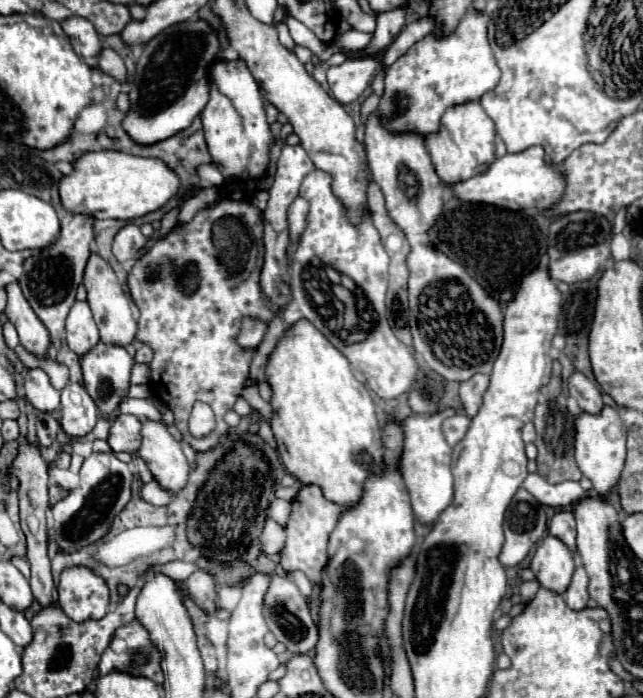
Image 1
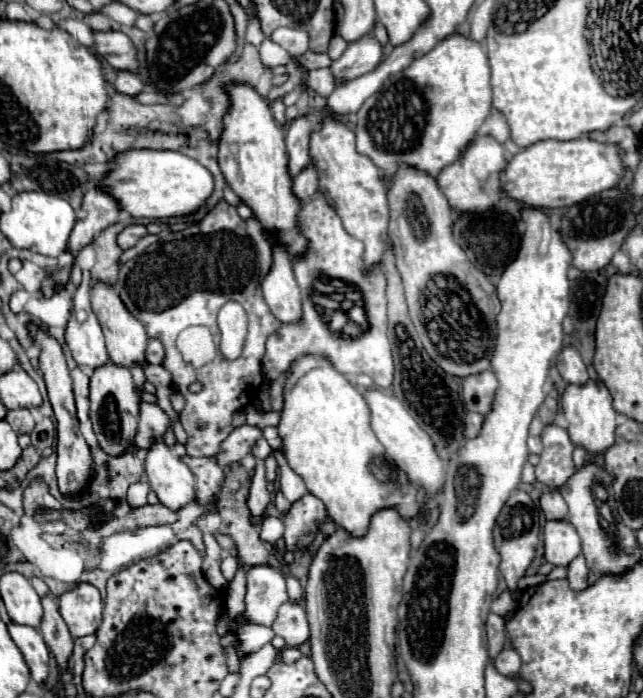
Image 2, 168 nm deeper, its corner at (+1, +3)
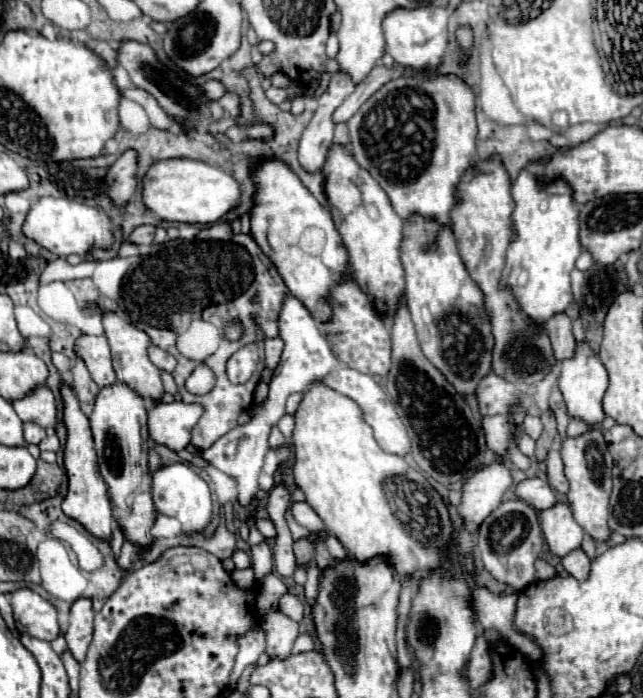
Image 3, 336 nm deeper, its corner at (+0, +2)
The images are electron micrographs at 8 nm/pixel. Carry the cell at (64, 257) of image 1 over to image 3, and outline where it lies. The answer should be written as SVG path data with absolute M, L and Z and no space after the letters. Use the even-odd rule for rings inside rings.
M125 151L111 167L105 177L107 183L107 195L117 205L123 207L127 201L135 195L137 189L137 177L135 177L135 151Z

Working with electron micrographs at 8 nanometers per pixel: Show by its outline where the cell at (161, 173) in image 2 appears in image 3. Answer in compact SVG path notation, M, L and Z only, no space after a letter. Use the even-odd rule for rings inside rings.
M171 159L155 161L143 177L143 205L163 221L183 223L215 223L219 221L239 199L237 181L223 169L213 167L199 159Z

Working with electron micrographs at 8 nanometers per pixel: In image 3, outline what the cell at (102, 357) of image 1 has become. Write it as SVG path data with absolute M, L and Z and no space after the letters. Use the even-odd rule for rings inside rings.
M115 383L99 389L93 413L89 417L95 451L101 467L101 475L109 485L109 497L115 503L115 519L123 527L123 535L135 545L149 545L149 529L157 515L151 501L151 475L147 469L147 435L143 437L145 405L143 397L125 383Z

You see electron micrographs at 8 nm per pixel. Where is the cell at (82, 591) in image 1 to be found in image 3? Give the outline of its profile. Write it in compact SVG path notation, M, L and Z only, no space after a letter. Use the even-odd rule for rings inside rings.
M89 597L77 599L69 609L69 625L65 631L65 639L69 651L79 663L85 659L87 647L93 639L93 615L95 611Z

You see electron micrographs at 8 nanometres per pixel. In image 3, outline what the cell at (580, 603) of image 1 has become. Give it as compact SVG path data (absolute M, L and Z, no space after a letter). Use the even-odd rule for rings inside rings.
M575 549L575 551L571 551L569 555L565 555L565 557L561 559L561 563L563 563L565 571L567 571L569 575L573 575L577 581L585 581L585 579L587 579L591 561L589 561L587 555L583 553L583 549Z

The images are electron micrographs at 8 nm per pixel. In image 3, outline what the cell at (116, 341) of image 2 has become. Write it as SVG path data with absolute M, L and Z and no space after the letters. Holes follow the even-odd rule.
M113 311L103 313L103 327L105 327L109 347L111 347L111 357L113 357L113 367L115 367L115 373L117 373L117 381L127 383L135 391L139 391L143 397L151 397L155 401L161 399L161 395L163 395L161 373L147 357L147 347L151 343L147 333L143 333L141 329L135 329L135 325L131 325L127 319L119 317Z

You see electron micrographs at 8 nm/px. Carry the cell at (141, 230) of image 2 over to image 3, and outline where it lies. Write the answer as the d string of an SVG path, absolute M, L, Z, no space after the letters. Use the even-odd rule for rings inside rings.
M139 225L129 235L129 241L135 243L135 245L149 245L149 243L153 243L153 235L155 235L155 227L153 225Z

